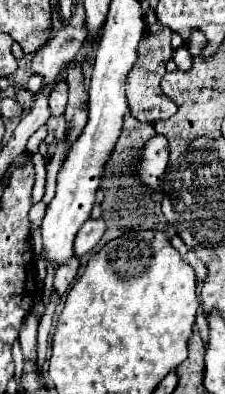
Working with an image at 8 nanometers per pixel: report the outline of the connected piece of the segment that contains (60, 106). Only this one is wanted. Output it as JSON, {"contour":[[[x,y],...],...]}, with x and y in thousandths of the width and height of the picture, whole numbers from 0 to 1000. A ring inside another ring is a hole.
{"contour":[[[249,206],[240,226],[231,226],[231,236],[222,236],[222,251],[213,251],[213,261],[222,261],[222,292],[231,292],[231,297],[276,297],[276,292],[284,292],[293,246],[302,246],[293,236],[302,236],[293,211],[284,211],[284,206]]]}

